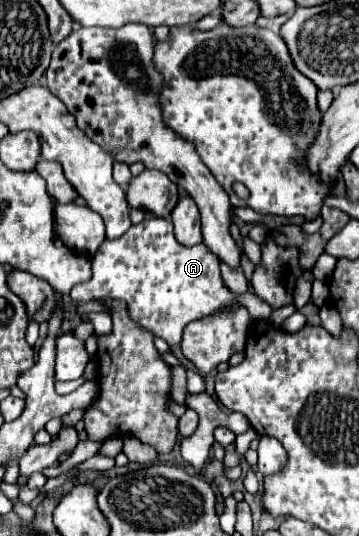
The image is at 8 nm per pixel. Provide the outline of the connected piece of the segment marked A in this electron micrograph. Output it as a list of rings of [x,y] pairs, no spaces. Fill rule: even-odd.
[[[150,217],[140,221],[138,225],[132,225],[122,237],[118,239],[106,239],[102,247],[96,251],[92,259],[92,279],[90,283],[80,283],[70,291],[72,301],[94,301],[94,299],[120,299],[128,307],[130,319],[152,331],[154,335],[162,337],[168,345],[176,345],[182,341],[182,331],[188,323],[226,311],[230,307],[246,307],[250,317],[256,319],[268,319],[272,313],[272,307],[264,303],[254,292],[247,291],[245,294],[232,293],[223,283],[220,270],[220,261],[203,243],[194,247],[182,247],[172,231],[172,223],[162,217]]]

